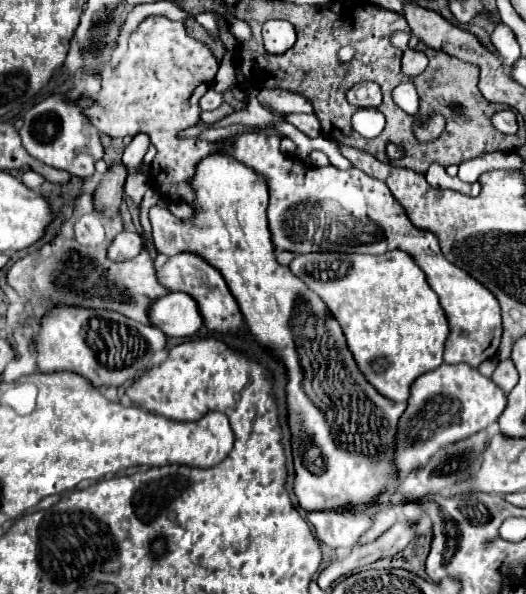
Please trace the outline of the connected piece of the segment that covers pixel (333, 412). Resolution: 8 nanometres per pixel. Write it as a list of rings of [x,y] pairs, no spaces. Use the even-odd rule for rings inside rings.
[[[209,156],[205,160],[201,160],[201,164],[197,166],[197,174],[193,178],[193,186],[197,190],[197,198],[195,198],[195,218],[189,220],[189,222],[181,222],[177,220],[167,208],[161,208],[161,206],[153,206],[149,210],[149,220],[151,220],[151,226],[153,226],[153,240],[155,240],[155,246],[161,254],[165,256],[175,256],[175,254],[181,254],[181,252],[191,252],[191,254],[197,254],[201,258],[205,258],[205,262],[209,262],[213,268],[217,268],[231,294],[235,296],[239,308],[241,308],[241,314],[245,318],[245,324],[247,324],[247,330],[253,334],[255,342],[265,348],[273,358],[277,358],[283,366],[285,366],[285,372],[287,372],[287,384],[285,384],[285,394],[287,394],[287,424],[289,424],[289,430],[291,430],[291,450],[293,450],[293,468],[295,468],[295,484],[293,484],[293,492],[299,500],[299,506],[303,510],[325,510],[325,508],[345,508],[347,504],[349,506],[361,506],[369,500],[377,500],[381,508],[387,508],[389,506],[389,498],[391,494],[395,492],[393,488],[393,480],[395,480],[395,470],[393,470],[393,434],[395,434],[395,426],[397,426],[397,418],[403,414],[405,410],[405,402],[389,402],[387,398],[381,398],[381,394],[377,394],[377,390],[373,390],[373,386],[369,386],[369,382],[365,382],[365,378],[361,378],[361,372],[357,370],[355,362],[353,362],[353,356],[349,356],[349,350],[345,346],[345,338],[341,334],[341,328],[337,326],[337,322],[333,322],[333,316],[325,310],[325,304],[321,302],[321,298],[313,296],[305,284],[299,282],[297,276],[291,274],[291,270],[287,266],[279,266],[277,260],[275,260],[275,250],[273,250],[273,244],[271,244],[271,234],[269,234],[269,228],[267,228],[267,200],[269,200],[269,192],[267,192],[267,186],[265,186],[265,180],[257,174],[253,174],[247,166],[241,166],[239,162],[233,162],[233,158],[229,156]],[[385,486],[391,486],[391,490],[387,494],[379,494],[381,488]]]

